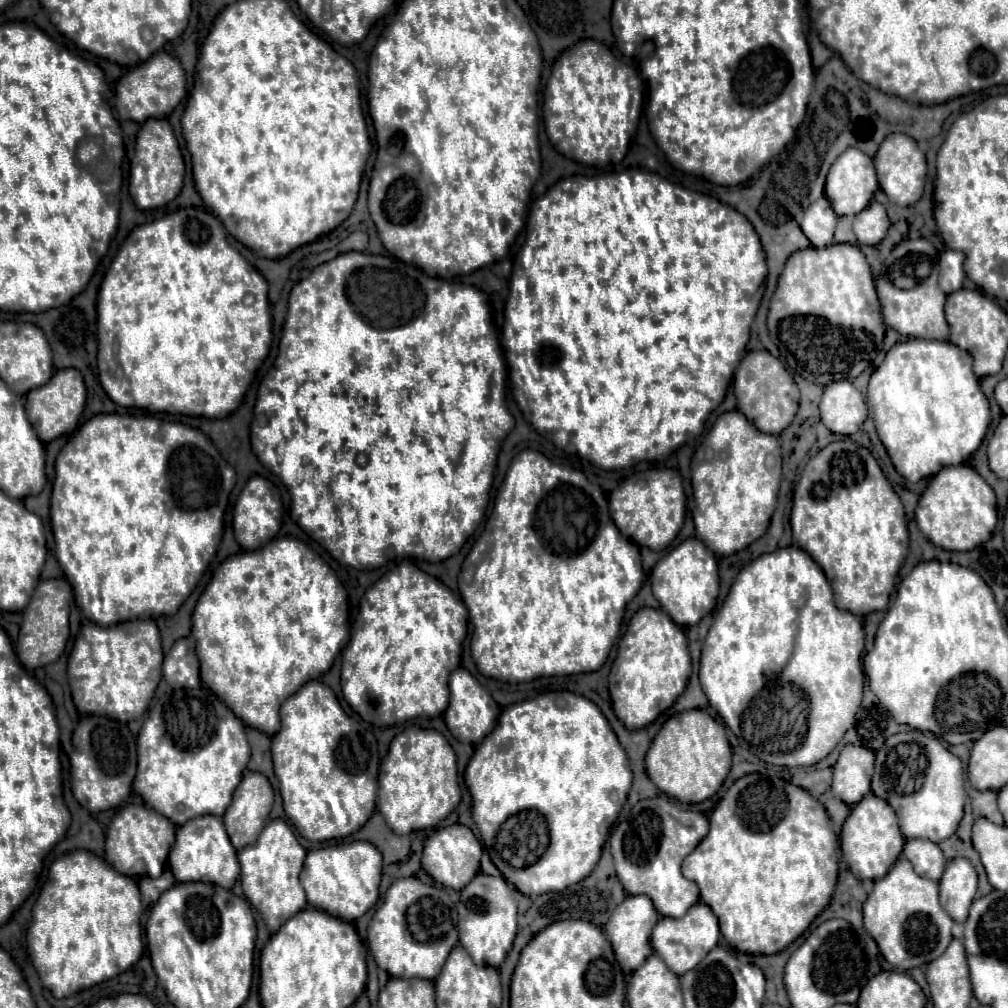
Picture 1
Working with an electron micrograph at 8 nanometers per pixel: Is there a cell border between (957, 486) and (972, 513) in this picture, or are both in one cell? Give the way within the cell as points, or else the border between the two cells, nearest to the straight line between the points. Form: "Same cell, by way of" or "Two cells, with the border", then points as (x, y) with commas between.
Same cell, by way of (975, 510)

